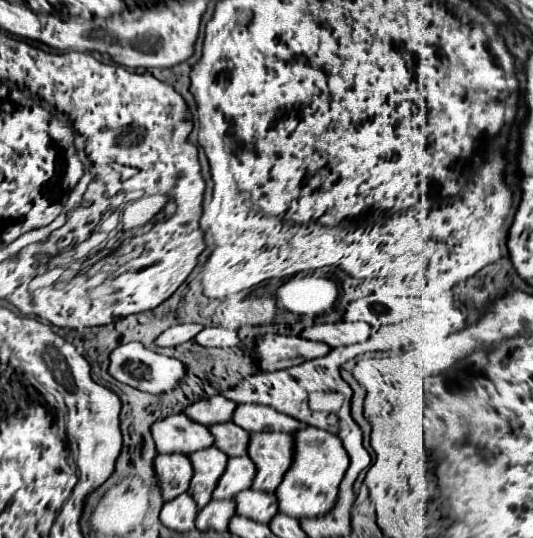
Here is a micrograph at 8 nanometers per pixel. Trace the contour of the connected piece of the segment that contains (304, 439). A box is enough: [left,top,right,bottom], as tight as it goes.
[275,427,349,519]

